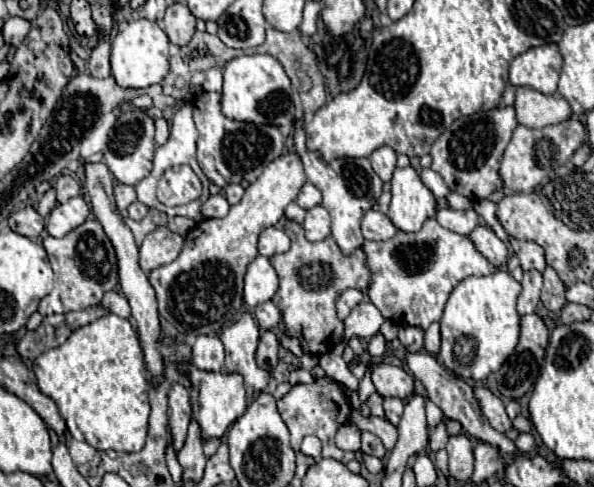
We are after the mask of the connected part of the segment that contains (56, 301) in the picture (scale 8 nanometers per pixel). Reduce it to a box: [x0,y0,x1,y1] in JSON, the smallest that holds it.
[38,217,118,316]

